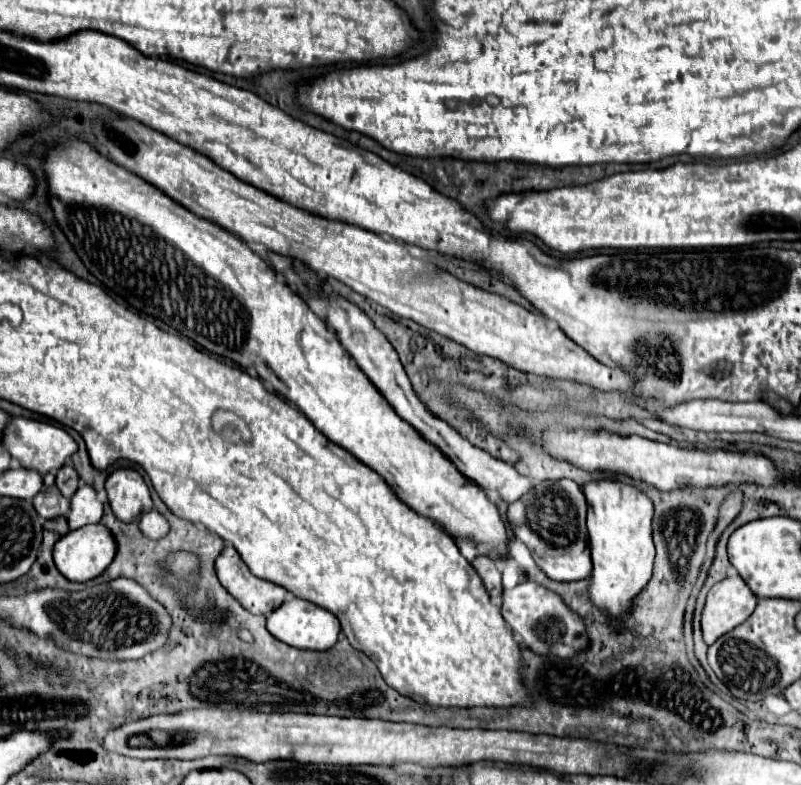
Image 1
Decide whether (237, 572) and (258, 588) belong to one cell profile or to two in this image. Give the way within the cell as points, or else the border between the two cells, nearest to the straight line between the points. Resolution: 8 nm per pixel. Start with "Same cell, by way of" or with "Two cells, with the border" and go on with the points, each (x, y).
Same cell, by way of (247, 587)

